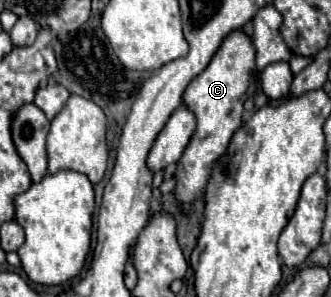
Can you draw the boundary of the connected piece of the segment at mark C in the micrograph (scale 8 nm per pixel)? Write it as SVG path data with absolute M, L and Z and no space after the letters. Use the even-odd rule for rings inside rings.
M235 29L225 37L221 43L221 49L213 55L213 61L207 65L205 73L199 73L191 83L189 89L185 89L183 103L195 113L197 117L197 129L179 159L179 167L175 171L177 187L175 195L185 207L197 207L203 209L203 203L197 199L203 195L205 181L209 179L211 167L221 157L231 141L231 135L241 127L241 115L243 115L243 103L247 99L249 81L255 73L255 47L251 37L243 29ZM197 201L197 203L195 203ZM195 203L195 205L191 205Z

